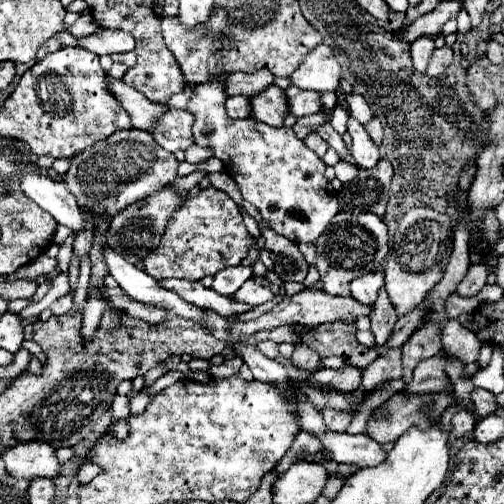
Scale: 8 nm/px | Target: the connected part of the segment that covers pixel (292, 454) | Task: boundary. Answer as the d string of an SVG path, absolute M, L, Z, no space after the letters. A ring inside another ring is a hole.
M298 433L296 441L292 443L292 447L288 449L288 453L282 457L282 461L276 465L276 473L284 473L288 471L288 467L292 463L296 463L298 459L304 459L306 453L316 453L316 451L322 451L320 449L320 441L316 437L310 437L308 433Z

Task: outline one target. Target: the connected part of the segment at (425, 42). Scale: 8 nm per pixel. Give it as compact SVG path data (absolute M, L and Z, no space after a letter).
M418 37L412 45L410 45L410 51L412 51L412 61L414 61L414 69L418 73L424 73L428 63L430 63L430 57L434 53L434 41L432 37Z

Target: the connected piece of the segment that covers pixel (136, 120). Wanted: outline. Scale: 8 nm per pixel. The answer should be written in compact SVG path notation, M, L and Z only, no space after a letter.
M112 79L110 81L110 89L116 95L116 99L122 103L122 107L130 113L132 117L132 125L136 129L144 129L150 131L150 125L154 125L154 117L162 117L162 113L166 113L166 105L160 103L150 103L140 91L124 85L120 79Z

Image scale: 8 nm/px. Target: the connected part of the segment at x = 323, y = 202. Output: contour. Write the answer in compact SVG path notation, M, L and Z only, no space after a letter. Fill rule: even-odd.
M226 73L196 85L188 111L196 117L192 125L194 143L212 147L214 157L224 163L224 171L236 181L242 197L258 207L270 227L294 243L312 243L338 213L338 201L330 181L324 177L324 161L300 141L290 127L270 127L248 119L230 119L224 111Z

